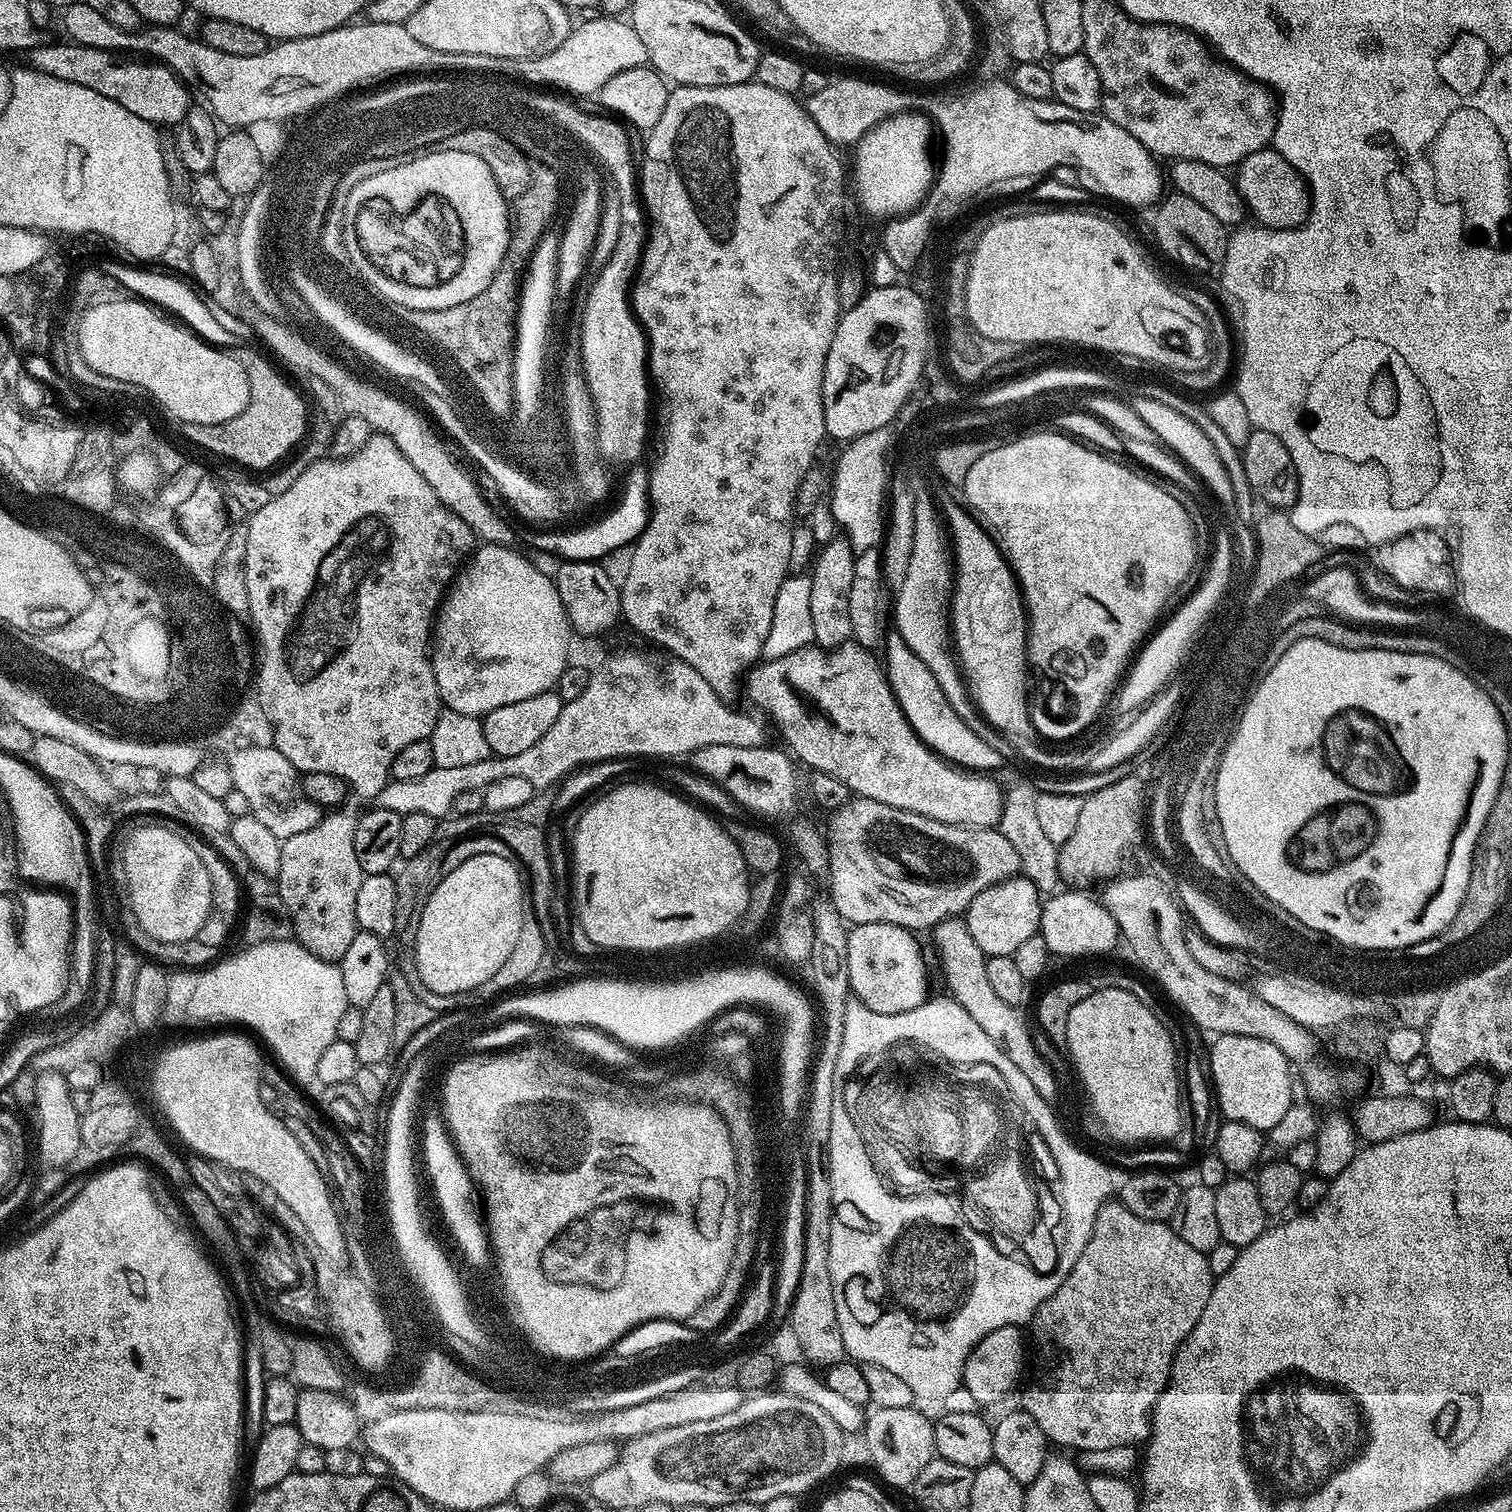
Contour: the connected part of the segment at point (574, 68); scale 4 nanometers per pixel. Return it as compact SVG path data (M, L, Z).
M73 2L69 8L63 9L62 16L64 32L68 35L65 37L73 44L109 50L129 48L132 51L129 53L147 54L152 58L160 58L168 48L167 67L189 89L197 88L208 99L207 107L217 121L228 124L226 126L232 130L244 130L252 126L248 124L260 124L263 120L291 121L288 112L300 112L300 108L316 104L316 100L324 100L324 96L334 96L358 80L364 81L384 71L416 70L423 73L427 68L436 68L436 64L448 64L448 68L452 68L452 64L456 64L456 68L494 66L495 71L505 72L532 86L553 84L576 96L588 96L591 92L592 95L599 93L600 88L614 78L614 74L649 63L646 46L642 46L642 38L638 38L631 23L624 18L603 14L596 20L577 23L558 50L550 50L550 54L536 56L532 60L494 60L486 54L430 50L430 46L422 46L422 42L416 41L405 25L371 22L352 22L326 34L307 36L301 40L281 40L262 54L254 54L254 58L238 58L238 54L222 54L222 50L206 46L195 35L192 37L179 32L181 29L176 26L169 27L167 31L163 27L152 26L147 29L149 32L123 32L118 30L118 26L110 26L110 22L106 22L106 18L102 18L102 14L98 14L98 10L87 2Z

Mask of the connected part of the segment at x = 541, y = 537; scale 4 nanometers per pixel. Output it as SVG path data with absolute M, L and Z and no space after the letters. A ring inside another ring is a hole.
M633 467L627 473L628 481L624 484L624 497L617 502L616 508L612 508L601 520L588 524L585 528L576 528L573 532L546 532L550 530L538 530L532 536L530 542L532 548L541 548L544 552L550 552L564 560L591 560L599 561L600 556L612 552L615 548L627 549L635 542L640 533L648 525L650 519L650 501L648 498L648 477L649 473Z

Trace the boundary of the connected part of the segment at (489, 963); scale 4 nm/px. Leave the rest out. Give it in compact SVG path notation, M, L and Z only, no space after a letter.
M478 854L474 858L466 858L466 862L445 872L434 894L430 894L418 922L414 947L416 972L421 980L419 983L434 994L458 994L468 992L470 986L484 980L486 973L498 974L501 958L511 953L512 943L518 939L518 892L524 886L525 881L517 861L498 854Z

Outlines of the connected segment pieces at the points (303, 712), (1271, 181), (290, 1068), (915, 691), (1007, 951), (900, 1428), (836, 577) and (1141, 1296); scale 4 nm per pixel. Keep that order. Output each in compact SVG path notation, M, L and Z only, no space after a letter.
M373 434L364 446L345 456L348 456L345 460L325 458L306 466L290 490L271 497L262 510L247 517L246 580L250 602L256 612L256 624L259 625L267 649L267 659L258 660L255 681L260 686L261 700L274 726L275 748L292 763L297 773L334 774L349 785L356 784L357 794L370 802L388 785L398 750L411 746L413 742L429 739L440 717L442 701L432 669L430 637L433 635L434 621L446 589L453 583L458 569L473 551L474 537L470 526L466 526L462 518L455 516L425 487L422 474L418 474L418 470L410 466L402 450L398 450L398 446L394 446L388 436Z
M1269 146L1250 154L1235 169L1234 181L1244 207L1257 220L1257 225L1268 230L1281 228L1299 228L1308 219L1312 210L1312 197L1307 183L1282 154L1276 152L1275 147Z
M295 939L283 940L282 942L262 942L261 944L249 944L237 956L228 956L221 964L213 963L211 966L205 967L204 970L208 976L196 976L196 980L192 980L192 984L196 984L196 988L192 988L192 1004L184 1004L184 1000L180 1000L180 1008L176 1008L176 1016L180 1016L180 1020L188 1020L185 1029L196 1030L199 1024L224 1024L220 1026L240 1026L236 1024L249 1024L266 1043L272 1047L272 1052L278 1059L284 1063L284 1068L293 1076L293 1081L297 1085L303 1081L311 1081L317 1083L316 1075L318 1074L318 1062L321 1055L326 1050L326 1046L330 1046L330 1042L336 1039L336 1031L338 1030L338 1021L342 1019L342 1010L346 1010L350 1005L346 998L346 990L342 986L342 974L339 967L335 963L327 960L319 960L314 954L310 954L310 950L306 950Z
M889 631L886 637L887 648L888 685L896 695L896 700L906 714L910 726L936 755L965 770L993 770L1006 764L1001 749L982 742L982 739L978 738L965 722L962 722L950 706L950 702L946 700L946 696L942 694L942 688L938 686L934 674L930 674L926 662L922 662L922 658L918 658L918 654L914 654L914 650L910 650L910 646L904 644L904 639L900 637L899 632Z
M1017 874L1000 884L990 885L969 902L966 923L970 938L978 942L985 957L1011 956L1018 950L1018 946L1022 946L1022 942L1026 942L1026 938L1039 933L1041 907L1042 893L1023 874Z
M876 1408L867 1413L864 1422L862 1437L864 1436L864 1444L868 1447L868 1456L872 1459L877 1474L892 1488L911 1489L918 1474L926 1470L926 1462L930 1462L936 1456L933 1421L927 1420L918 1408Z
M834 538L825 543L813 570L810 570L810 618L813 619L814 642L817 647L825 650L839 648L847 643L853 632L850 623L850 587L854 580L854 566L856 565L856 552L847 539Z
M1119 1202L1103 1204L1096 1215L1090 1238L1082 1254L1078 1254L1078 1262L1074 1262L1062 1286L1058 1286L1058 1290L1054 1290L1054 1294L1042 1302L1042 1306L1030 1321L1032 1340L1036 1343L1036 1381L1024 1392L1023 1411L1028 1412L1030 1418L1038 1422L1038 1426L1042 1426L1042 1434L1046 1434L1046 1438L1053 1445L1077 1448L1077 1453L1080 1454L1094 1450L1110 1450L1110 1446L1143 1445L1150 1435L1150 1413L1172 1378L1172 1360L1190 1330L1194 1330L1198 1318L1202 1318L1202 1310L1206 1310L1206 1302L1210 1302L1213 1283L1214 1277L1207 1255L1182 1242L1182 1238L1178 1238L1178 1234L1165 1221L1138 1218L1138 1214L1130 1214L1130 1210L1126 1210L1126 1206Z

